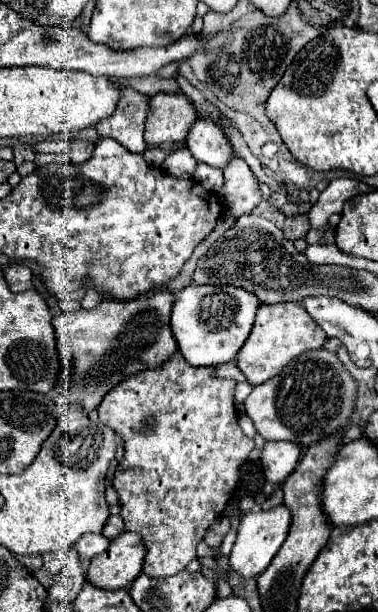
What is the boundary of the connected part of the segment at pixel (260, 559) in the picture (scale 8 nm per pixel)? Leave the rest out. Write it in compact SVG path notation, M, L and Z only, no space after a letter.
M280 504L270 510L262 510L262 512L246 512L240 514L238 518L240 518L240 526L238 526L236 542L230 552L230 566L232 566L232 570L236 570L238 574L242 574L246 578L262 574L288 536L292 512L288 506Z

